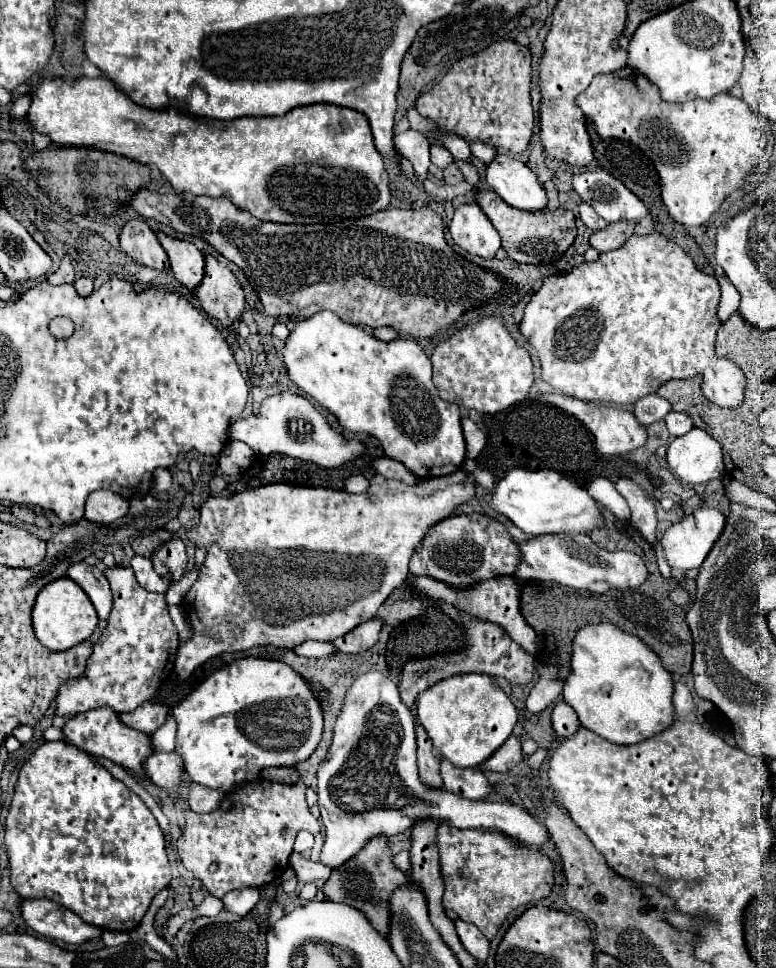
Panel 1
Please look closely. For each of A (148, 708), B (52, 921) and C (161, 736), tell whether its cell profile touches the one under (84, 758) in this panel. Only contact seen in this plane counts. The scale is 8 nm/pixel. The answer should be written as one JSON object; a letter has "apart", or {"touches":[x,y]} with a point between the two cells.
{"A":"apart","B":{"touches":[66,908]},"C":"apart"}

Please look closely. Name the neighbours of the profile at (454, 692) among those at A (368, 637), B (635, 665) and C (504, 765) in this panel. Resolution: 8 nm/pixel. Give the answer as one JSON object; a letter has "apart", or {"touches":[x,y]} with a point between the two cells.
{"A":"apart","B":"apart","C":{"touches":[495,750]}}

